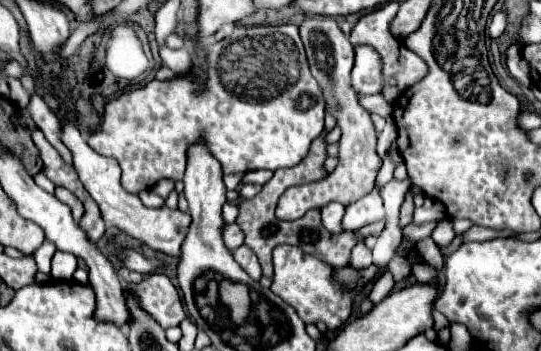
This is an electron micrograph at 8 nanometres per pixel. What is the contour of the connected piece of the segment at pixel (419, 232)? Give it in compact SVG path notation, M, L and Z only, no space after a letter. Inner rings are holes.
M441 220L425 223L422 225L416 225L411 222L409 225L405 226L402 229L403 236L406 236L413 240L414 242L418 242L424 238L430 237L434 228L438 225Z

